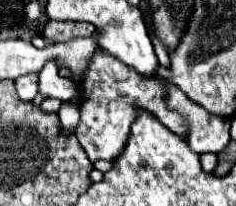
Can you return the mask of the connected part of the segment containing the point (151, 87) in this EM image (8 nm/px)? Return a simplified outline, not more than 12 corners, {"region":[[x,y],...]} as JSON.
{"region":[[97,52],[77,140],[89,160],[121,154],[137,108],[185,136],[163,82]]}

